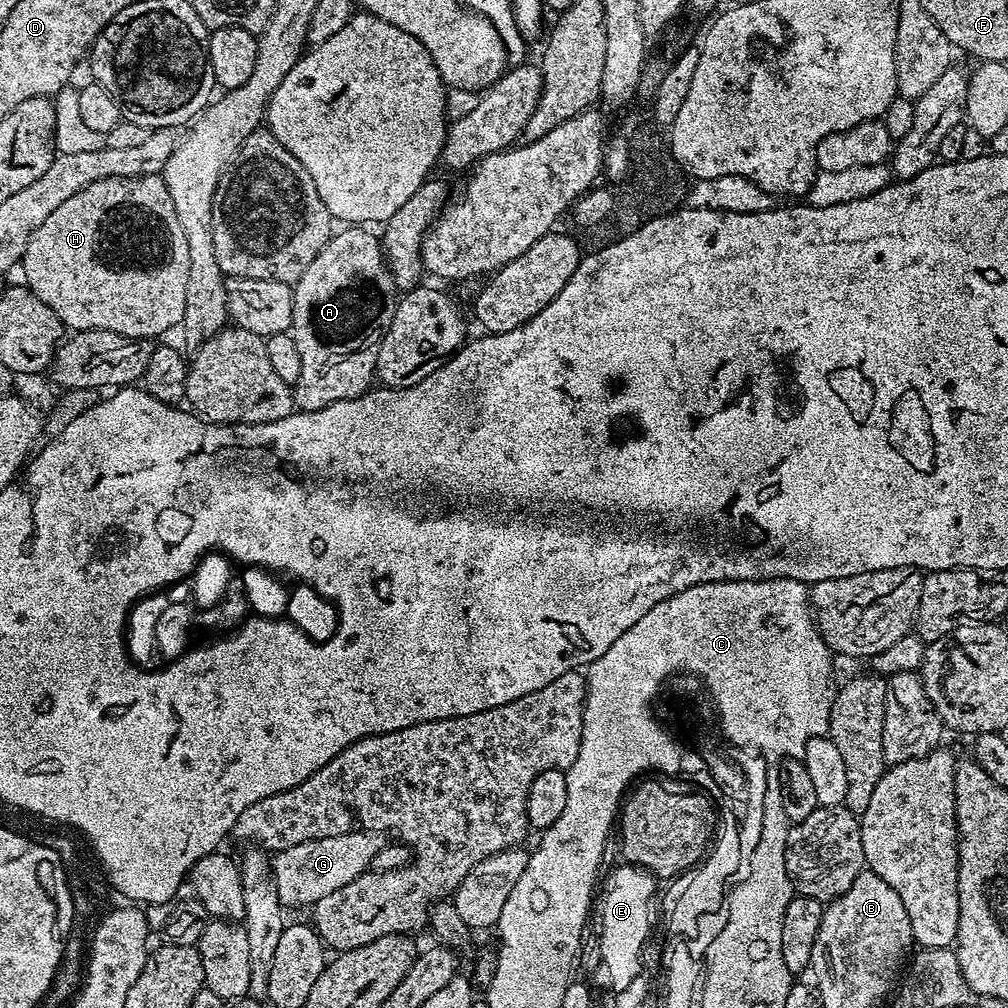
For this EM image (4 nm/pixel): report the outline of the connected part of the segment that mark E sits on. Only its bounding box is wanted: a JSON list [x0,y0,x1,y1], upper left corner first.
[590,870,650,994]

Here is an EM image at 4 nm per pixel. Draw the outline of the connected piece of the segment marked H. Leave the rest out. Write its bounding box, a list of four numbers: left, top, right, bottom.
[23,176,190,340]

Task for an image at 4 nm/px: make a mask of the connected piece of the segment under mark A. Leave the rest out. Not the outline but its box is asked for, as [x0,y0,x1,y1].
[290,226,398,412]

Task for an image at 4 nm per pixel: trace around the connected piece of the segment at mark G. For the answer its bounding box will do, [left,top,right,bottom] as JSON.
[270,828,385,907]

